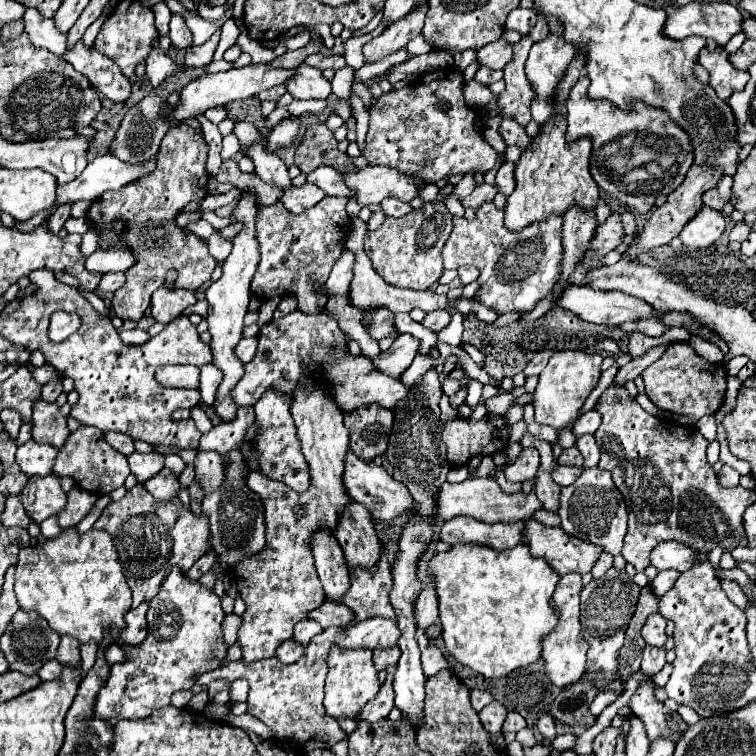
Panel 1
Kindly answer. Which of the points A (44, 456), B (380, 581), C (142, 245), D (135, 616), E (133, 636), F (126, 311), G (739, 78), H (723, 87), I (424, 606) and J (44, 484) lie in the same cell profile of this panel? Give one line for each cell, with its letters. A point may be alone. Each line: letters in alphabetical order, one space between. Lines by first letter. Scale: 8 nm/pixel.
A
B
C F
D E
G H
I
J

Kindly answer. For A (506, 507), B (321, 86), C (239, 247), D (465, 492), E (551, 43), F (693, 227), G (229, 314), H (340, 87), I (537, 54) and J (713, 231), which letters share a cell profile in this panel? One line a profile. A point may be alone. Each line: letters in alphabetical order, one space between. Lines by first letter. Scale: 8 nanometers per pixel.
A D
B
C G
E I
F J
H

